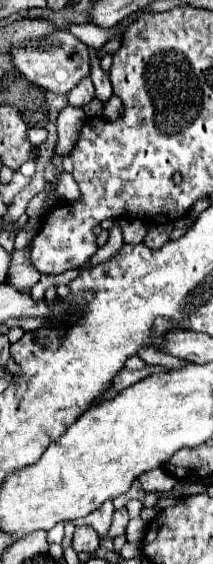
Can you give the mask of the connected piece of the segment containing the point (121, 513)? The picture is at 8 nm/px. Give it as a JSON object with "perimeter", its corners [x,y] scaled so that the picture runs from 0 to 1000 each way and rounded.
{"perimeter":[[[559,901],[559,904],[540,904],[531,929],[521,929],[521,936],[512,936],[512,954],[540,954],[540,950],[587,947],[587,940],[596,940],[596,926],[606,926],[596,901]]]}

